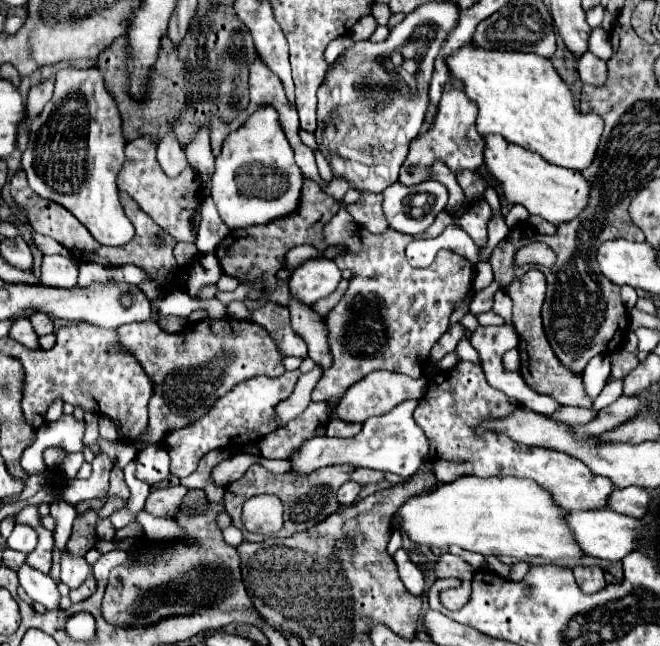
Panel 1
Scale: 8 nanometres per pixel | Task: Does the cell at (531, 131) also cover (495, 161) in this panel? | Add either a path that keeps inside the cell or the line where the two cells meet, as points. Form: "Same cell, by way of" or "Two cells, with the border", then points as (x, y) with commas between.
Two cells, with the border (483, 137), (491, 135), (502, 136), (504, 140), (512, 144), (517, 144), (522, 148), (537, 152), (550, 164), (581, 172)

